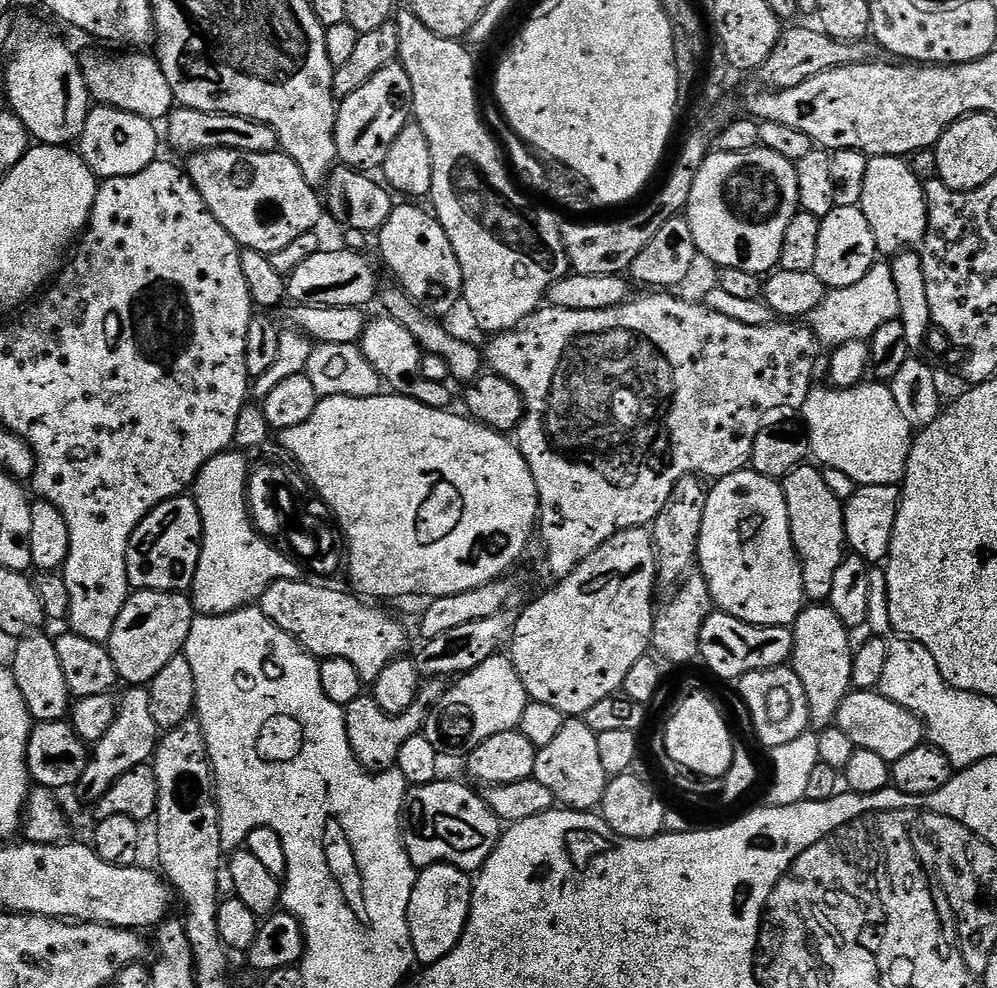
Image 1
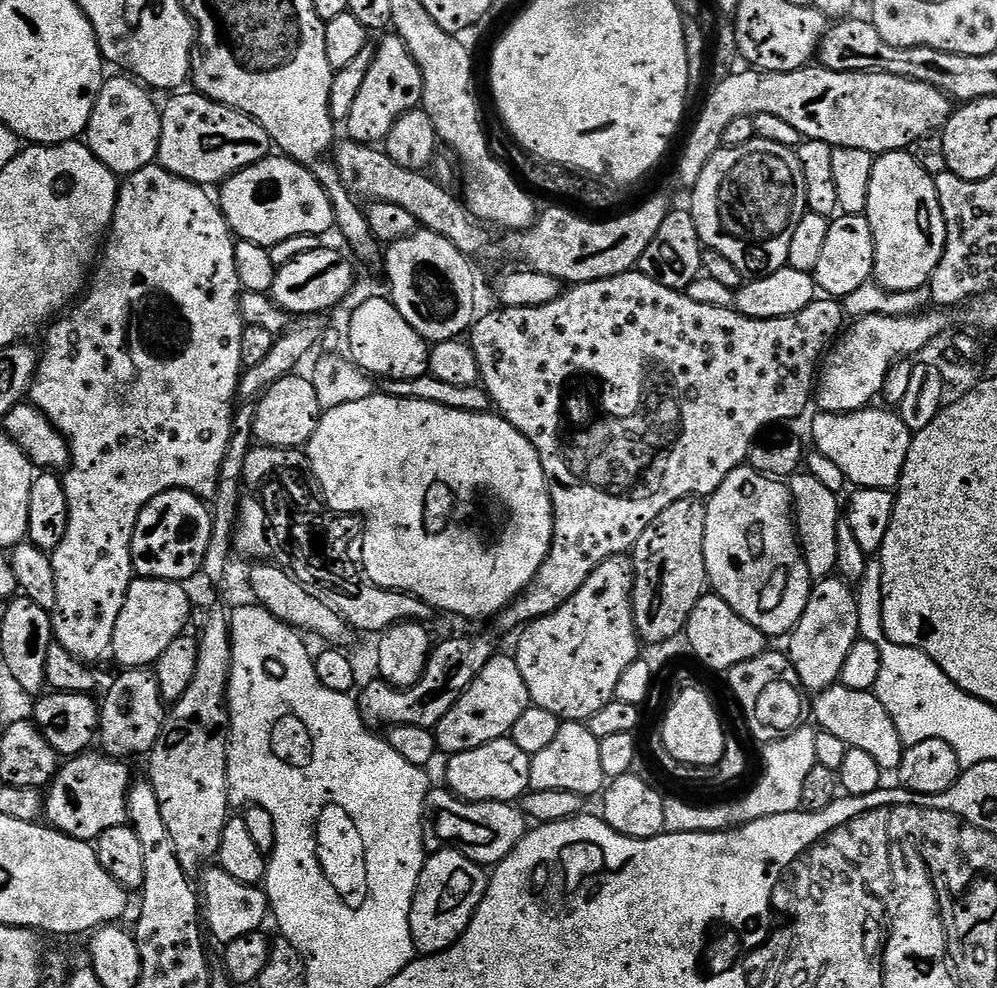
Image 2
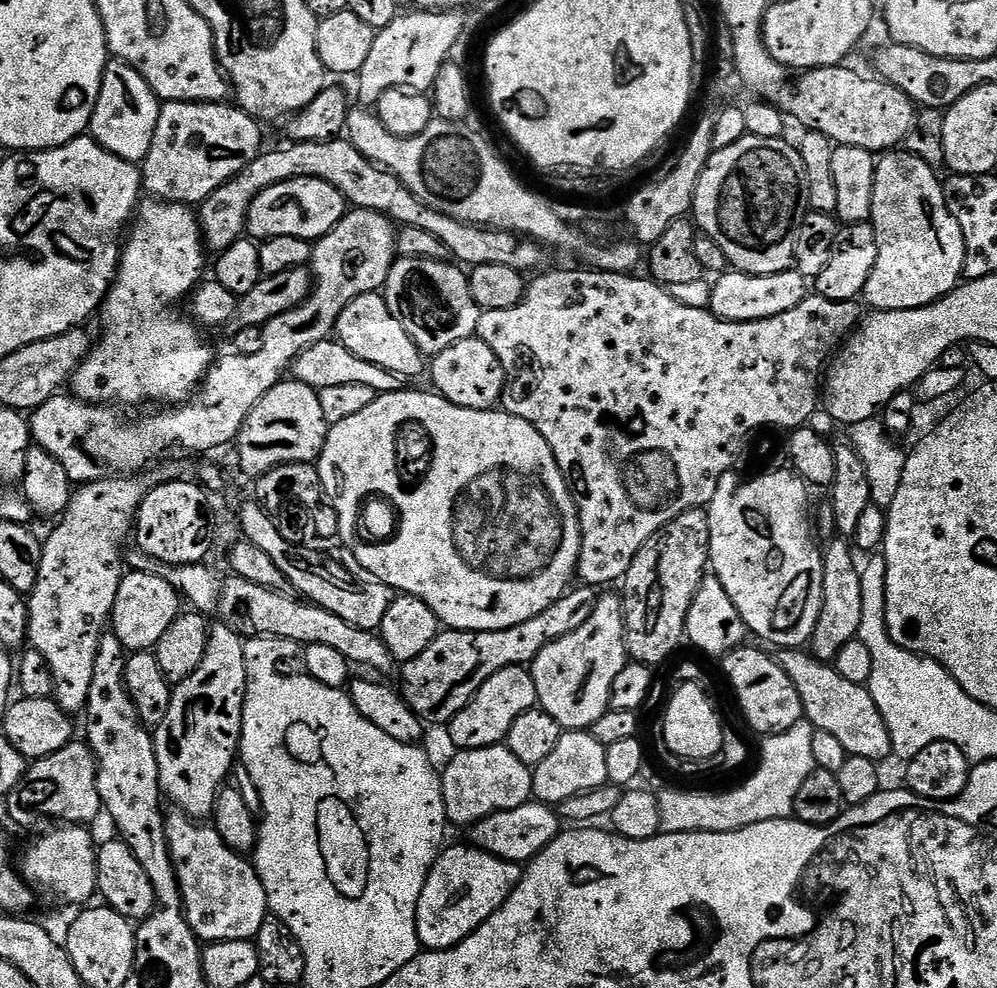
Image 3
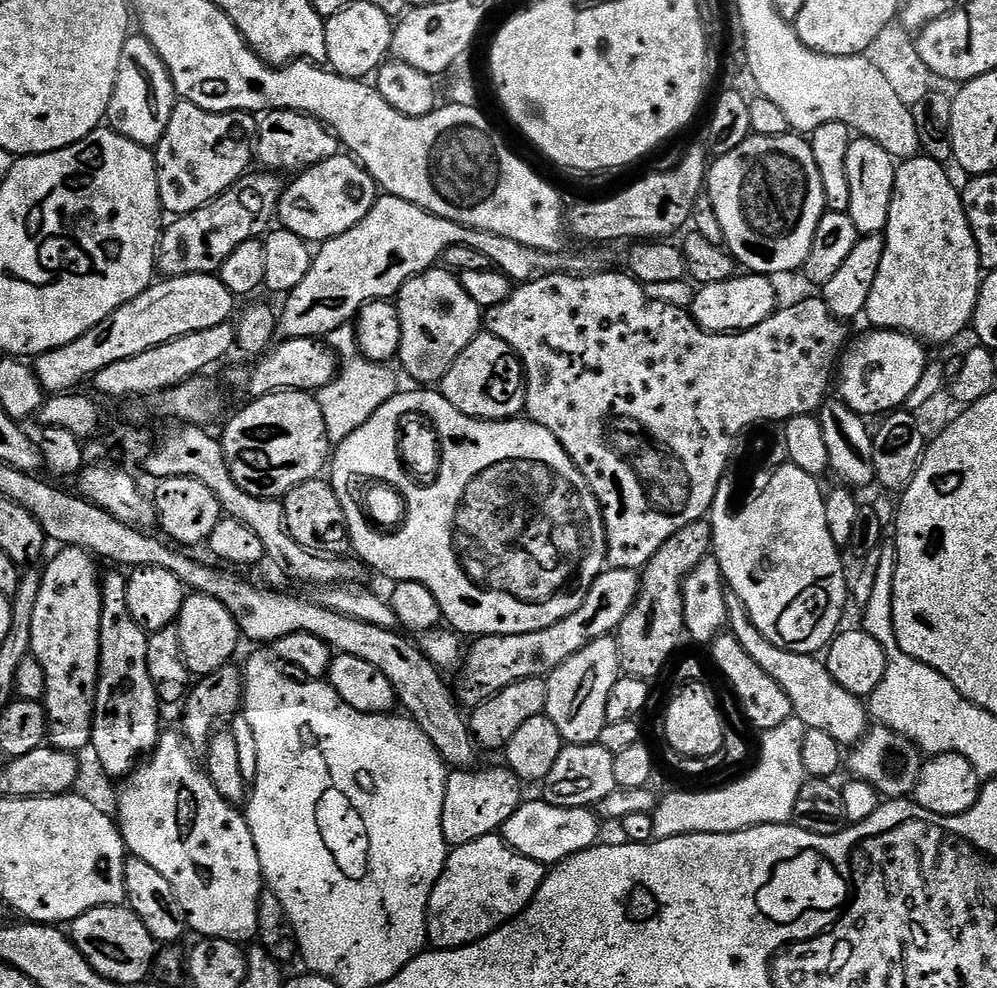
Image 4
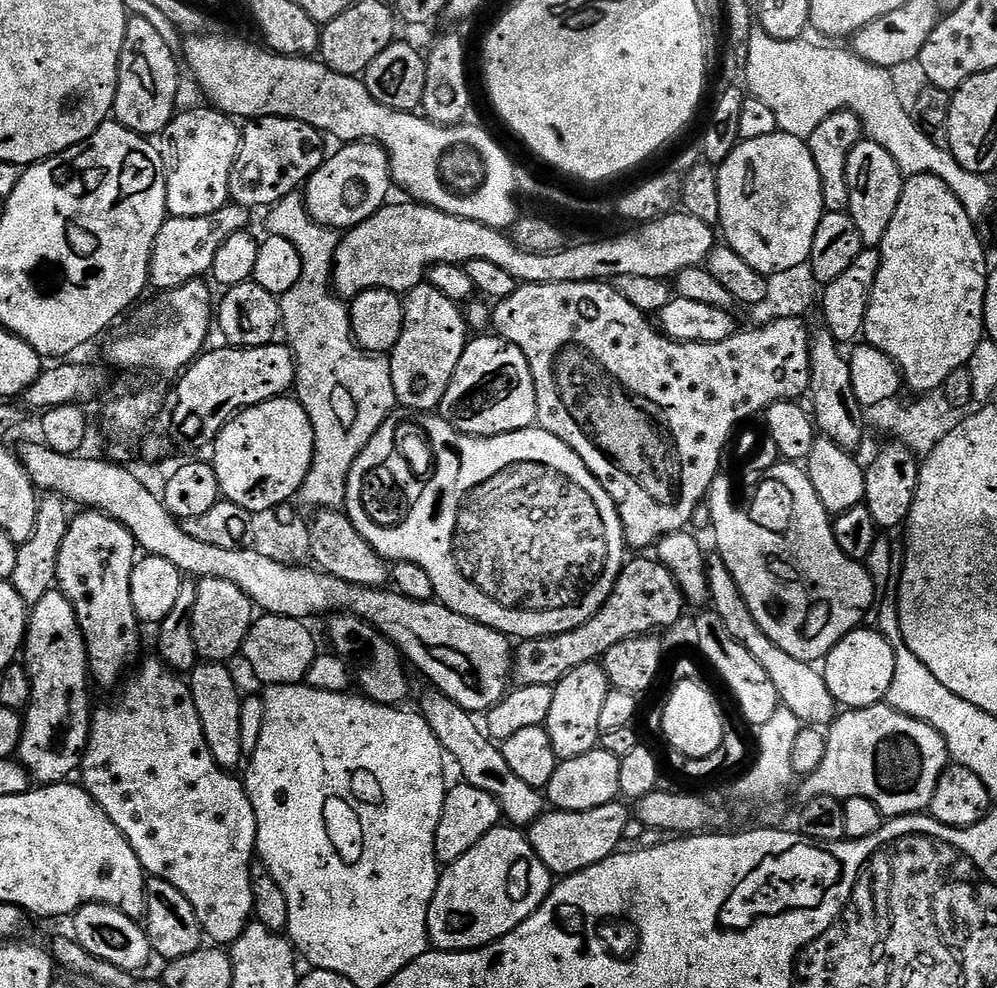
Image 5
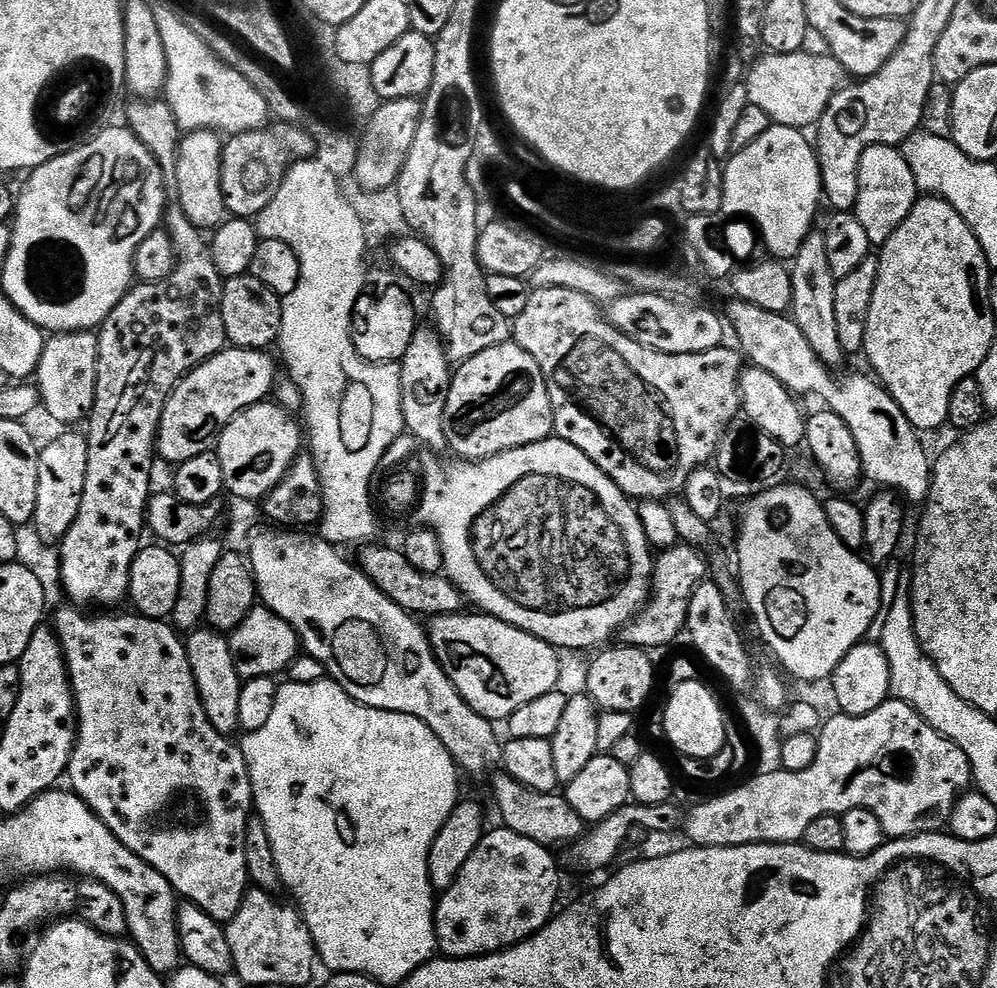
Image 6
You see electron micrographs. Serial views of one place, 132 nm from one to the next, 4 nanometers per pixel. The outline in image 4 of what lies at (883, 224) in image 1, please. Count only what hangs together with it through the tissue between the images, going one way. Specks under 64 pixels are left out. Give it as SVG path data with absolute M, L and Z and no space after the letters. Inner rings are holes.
M917 154L897 167L888 221L882 233L882 262L874 278L874 286L870 286L870 298L866 298L863 311L873 329L904 332L928 346L948 344L964 327L969 327L978 291L975 276L976 272L981 271L980 259L976 257L976 243L966 222L960 192L952 185L944 168L947 167L941 161L923 154Z

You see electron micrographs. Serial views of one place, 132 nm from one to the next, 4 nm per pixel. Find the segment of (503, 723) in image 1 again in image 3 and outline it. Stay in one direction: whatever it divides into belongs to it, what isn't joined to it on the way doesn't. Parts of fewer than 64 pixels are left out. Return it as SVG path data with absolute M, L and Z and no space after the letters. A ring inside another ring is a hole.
M510 666L506 670L498 670L470 698L470 702L447 725L446 731L452 739L453 749L478 750L486 746L494 746L507 741L510 726L518 722L522 714L537 707L536 687L531 671L524 666Z

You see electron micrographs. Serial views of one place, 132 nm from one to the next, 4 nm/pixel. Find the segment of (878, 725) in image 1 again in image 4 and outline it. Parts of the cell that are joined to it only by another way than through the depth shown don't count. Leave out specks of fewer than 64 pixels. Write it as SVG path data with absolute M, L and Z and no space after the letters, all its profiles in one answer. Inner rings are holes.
M726 595L726 606L728 607L728 624L731 636L740 643L742 650L746 650L746 654L750 654L750 658L754 658L754 662L758 662L758 666L762 666L762 670L766 670L766 674L770 674L770 678L774 678L774 682L778 682L778 686L782 686L782 690L790 698L794 716L800 719L807 729L813 728L830 734L830 738L834 738L834 742L838 742L841 746L859 744L861 738L870 730L870 717L865 701L849 690L843 689L829 674L823 659L807 652L788 652L784 648L774 646L754 627L748 613L741 608L740 601L735 596Z

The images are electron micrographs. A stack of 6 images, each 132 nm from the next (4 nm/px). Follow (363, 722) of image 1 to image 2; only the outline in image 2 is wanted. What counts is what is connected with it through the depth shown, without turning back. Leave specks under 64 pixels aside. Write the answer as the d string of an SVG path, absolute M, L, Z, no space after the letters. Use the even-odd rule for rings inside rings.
M456 636L453 640L442 641L441 644L439 641L428 656L428 665L422 678L414 687L394 688L379 678L373 678L364 689L361 687L359 689L360 696L358 695L360 716L364 719L365 724L369 726L381 724L384 730L396 728L400 724L413 724L415 727L435 729L439 720L454 706L454 702L458 702L458 698L462 698L462 694L471 686L474 678L478 678L478 674L482 674L486 662L490 662L493 655L492 644L484 636Z

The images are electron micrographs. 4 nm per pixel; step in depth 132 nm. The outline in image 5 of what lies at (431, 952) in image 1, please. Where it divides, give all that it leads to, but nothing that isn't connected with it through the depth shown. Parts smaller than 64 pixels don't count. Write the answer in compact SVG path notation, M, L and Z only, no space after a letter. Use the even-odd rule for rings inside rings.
M498 826L478 842L458 862L447 865L441 871L440 881L434 890L434 898L428 907L428 939L433 949L441 952L472 952L500 940L510 930L522 926L544 899L552 892L554 877L548 867L534 854L527 835L516 826Z

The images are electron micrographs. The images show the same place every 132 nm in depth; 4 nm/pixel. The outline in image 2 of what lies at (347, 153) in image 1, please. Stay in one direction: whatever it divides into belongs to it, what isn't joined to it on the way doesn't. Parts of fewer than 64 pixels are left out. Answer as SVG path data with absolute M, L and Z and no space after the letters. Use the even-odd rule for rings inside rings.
M389 34L381 44L375 45L375 50L374 62L362 82L362 90L358 90L358 98L354 98L354 107L351 108L346 121L347 139L354 140L358 144L371 144L373 146L379 145L387 138L390 134L390 126L394 126L394 122L398 122L398 118L402 118L402 114L406 114L409 108L421 107L424 99L422 70L414 62L414 58L402 38L395 34Z

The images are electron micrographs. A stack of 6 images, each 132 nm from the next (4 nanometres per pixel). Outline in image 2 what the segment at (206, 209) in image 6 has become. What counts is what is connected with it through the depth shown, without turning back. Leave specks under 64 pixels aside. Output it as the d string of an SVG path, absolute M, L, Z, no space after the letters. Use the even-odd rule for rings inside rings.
M184 90L173 96L176 97L168 105L163 105L160 113L164 129L160 135L160 145L156 155L160 167L170 174L178 178L186 178L201 186L207 185L209 183L207 180L223 182L229 180L235 172L262 162L273 151L272 139L266 134L266 130L262 130L262 126L258 126L258 122L254 122L254 118L230 106L214 102L210 97L202 96L195 90Z

